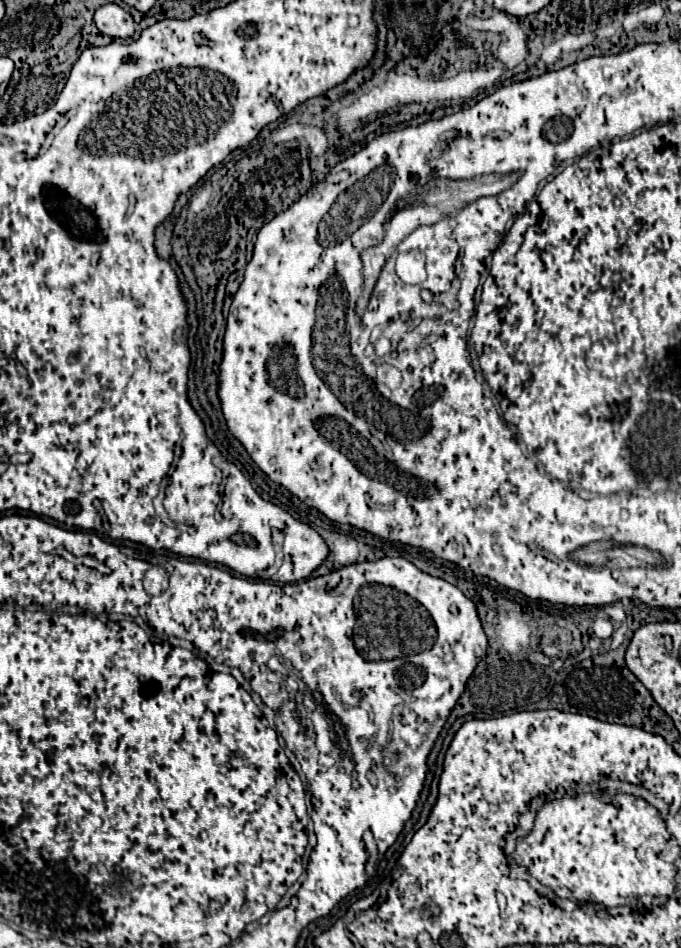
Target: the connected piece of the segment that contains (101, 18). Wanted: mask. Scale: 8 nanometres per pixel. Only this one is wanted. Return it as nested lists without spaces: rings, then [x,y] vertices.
[[[118,4],[100,6],[94,14],[94,24],[102,34],[108,34],[112,38],[122,38],[122,40],[132,40],[136,32],[136,24],[132,16]]]

